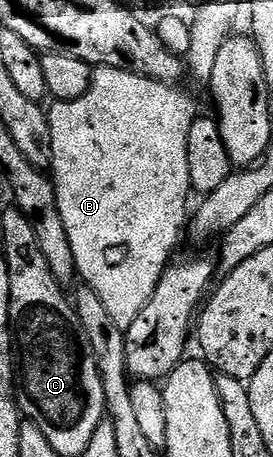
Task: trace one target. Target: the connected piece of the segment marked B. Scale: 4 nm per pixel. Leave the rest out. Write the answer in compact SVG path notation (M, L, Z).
M100 68L93 73L90 88L78 100L69 102L51 103L47 111L48 123L50 124L50 140L52 141L52 165L50 167L50 181L56 190L56 203L58 212L62 216L62 224L66 224L66 236L70 236L70 248L74 250L76 261L76 273L82 279L83 285L94 288L98 292L98 300L102 300L106 312L114 319L114 324L125 332L138 320L138 312L146 308L150 296L158 288L158 280L164 274L164 269L173 261L172 253L180 242L180 233L185 233L186 223L190 218L190 206L188 210L188 194L193 193L190 184L190 164L186 156L186 136L190 136L190 124L198 116L198 110L192 103L188 94L183 94L180 88L168 86L165 82L155 82L144 78L141 74L127 74L125 70L110 70Z

